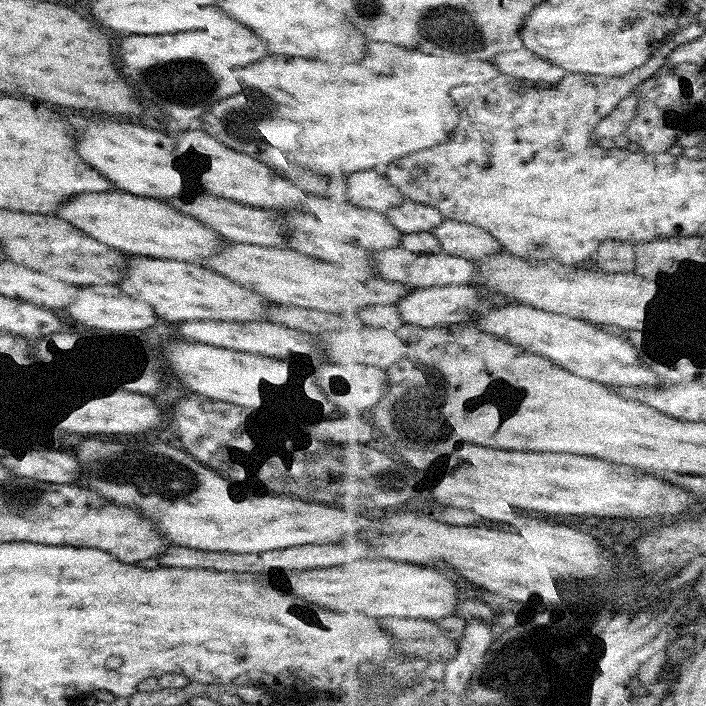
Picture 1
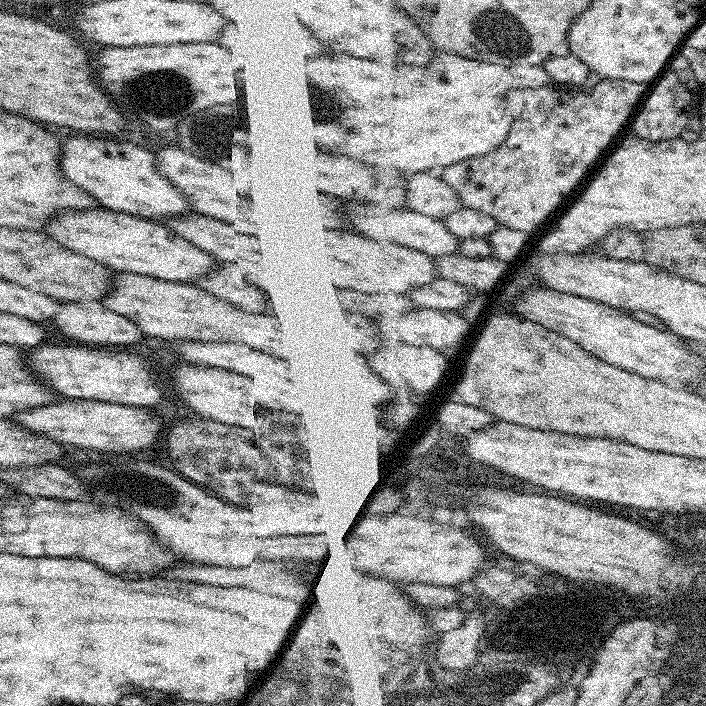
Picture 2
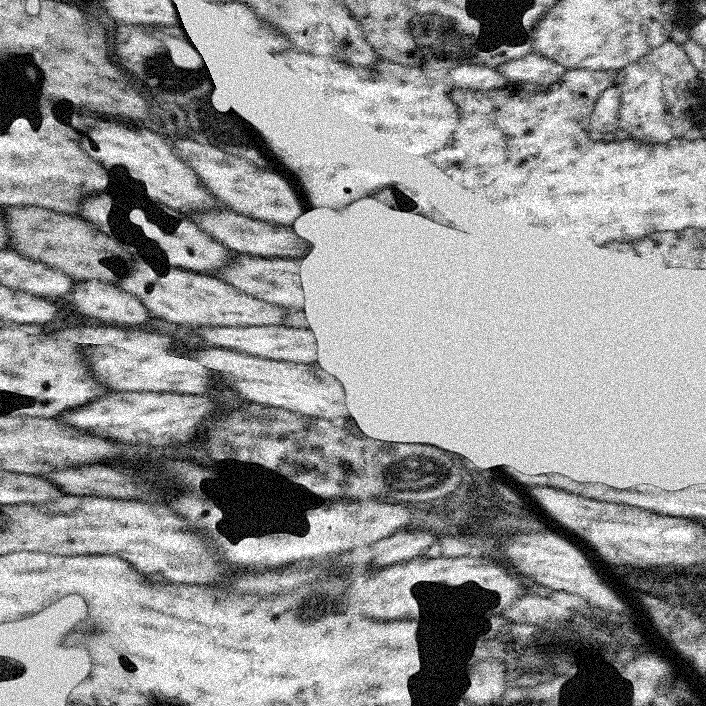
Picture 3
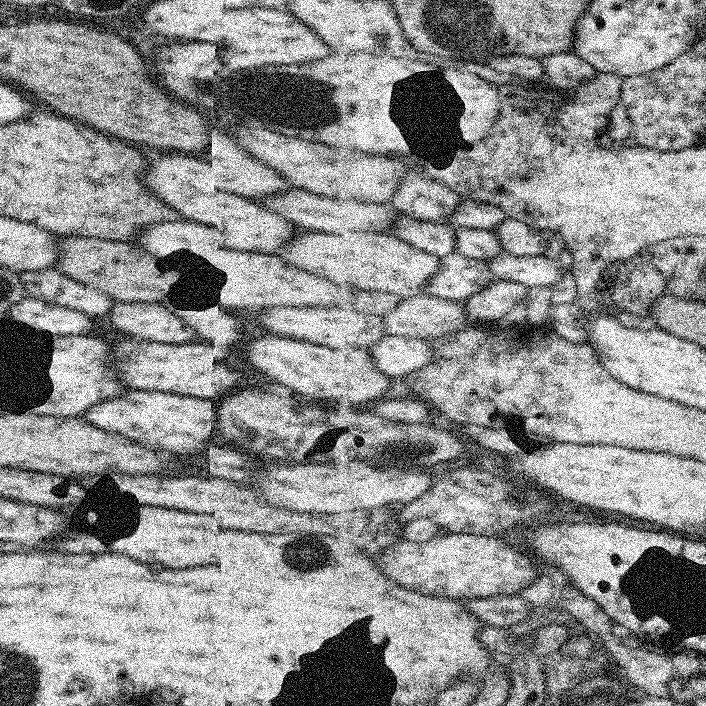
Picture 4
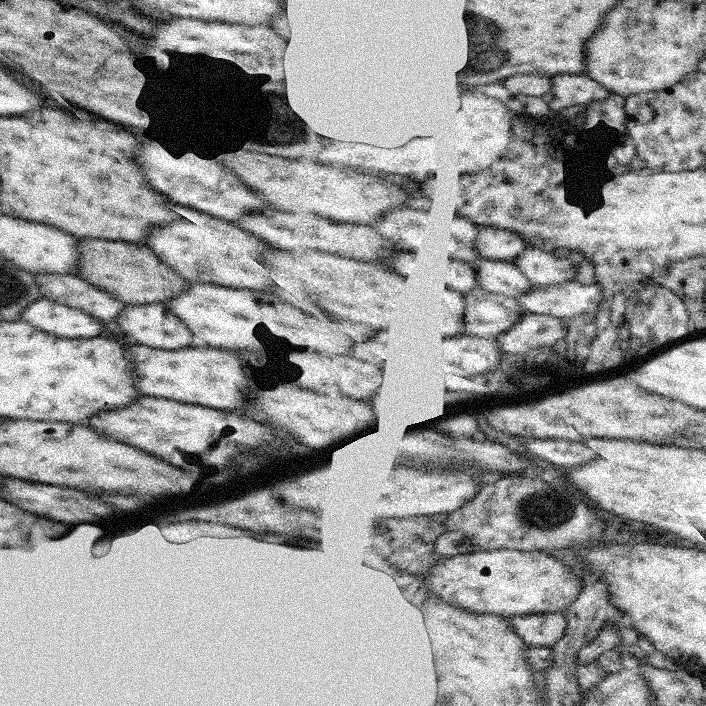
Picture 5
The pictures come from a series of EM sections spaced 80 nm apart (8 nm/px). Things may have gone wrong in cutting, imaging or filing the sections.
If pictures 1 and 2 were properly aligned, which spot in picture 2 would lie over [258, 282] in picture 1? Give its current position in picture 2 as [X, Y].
[233, 299]

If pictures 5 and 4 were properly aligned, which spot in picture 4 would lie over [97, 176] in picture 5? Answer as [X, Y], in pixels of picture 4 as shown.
[101, 181]

